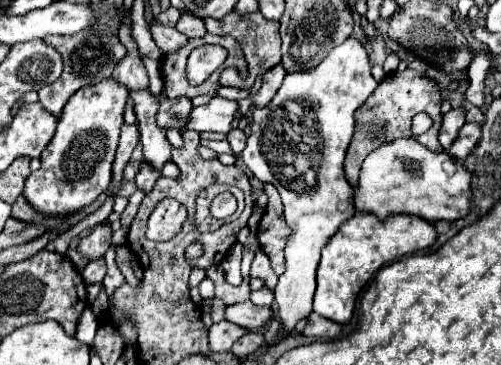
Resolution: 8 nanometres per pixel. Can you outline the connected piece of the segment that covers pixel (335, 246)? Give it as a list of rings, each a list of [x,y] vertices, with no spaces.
[[[355,214],[339,226],[339,230],[329,238],[323,248],[323,256],[317,268],[317,292],[313,300],[313,310],[337,324],[347,324],[353,316],[359,292],[381,266],[395,262],[405,254],[429,248],[435,238],[437,232],[433,224],[421,222],[421,218],[393,216],[385,222],[379,222],[371,214]]]

